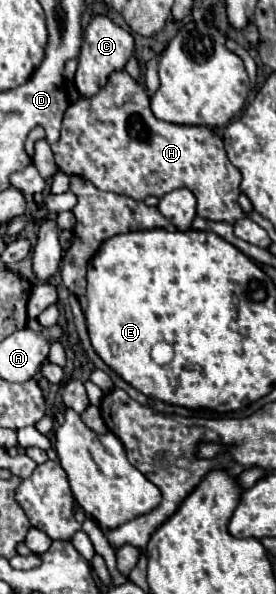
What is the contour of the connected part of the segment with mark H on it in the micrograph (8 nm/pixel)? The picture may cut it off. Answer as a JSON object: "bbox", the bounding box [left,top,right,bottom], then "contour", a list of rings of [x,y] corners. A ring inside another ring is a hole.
{"bbox":[51,70,245,224],"contour":[[[125,70],[113,72],[107,84],[93,98],[79,98],[65,110],[61,138],[51,146],[51,150],[55,164],[63,174],[81,176],[99,190],[123,194],[133,200],[145,200],[147,196],[161,198],[175,188],[189,188],[197,198],[197,216],[227,224],[235,224],[245,216],[237,202],[241,194],[241,172],[229,162],[223,140],[207,126],[179,126],[157,120],[149,108],[145,88],[137,84]]]}

